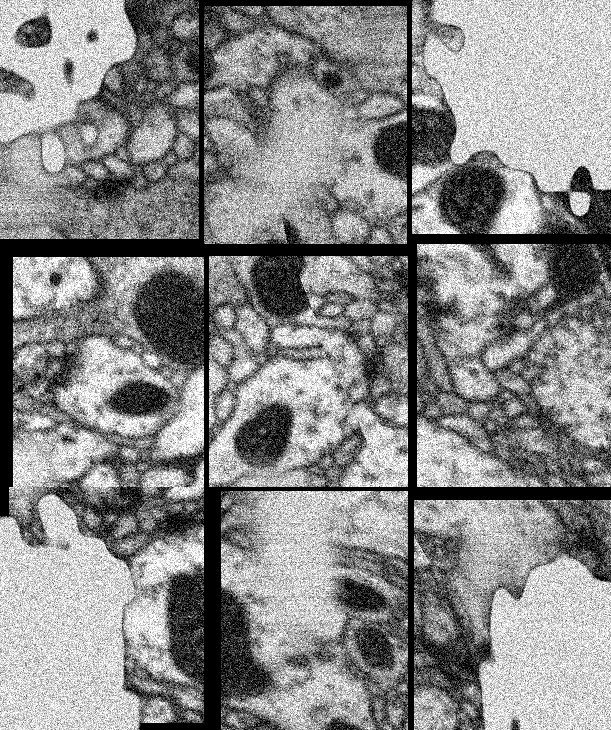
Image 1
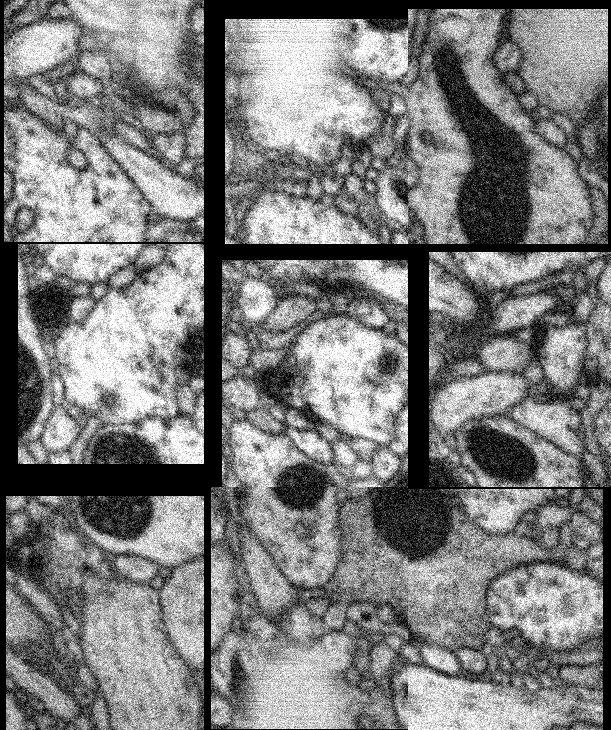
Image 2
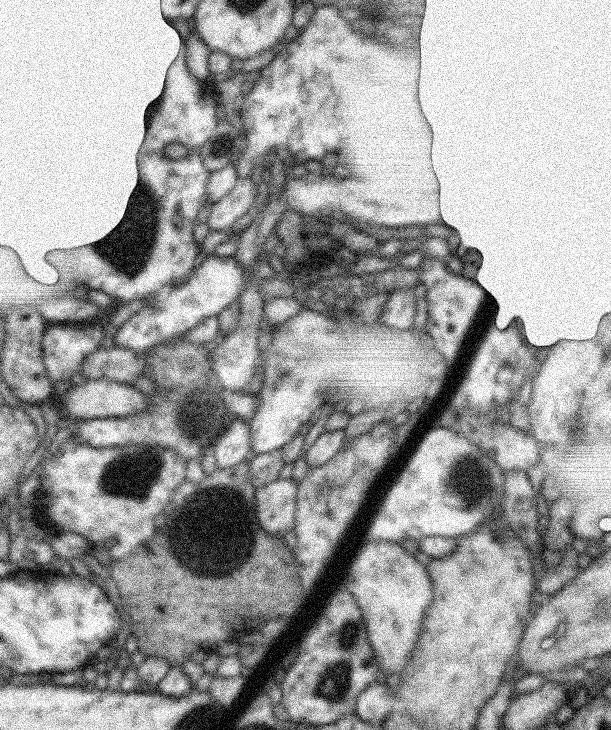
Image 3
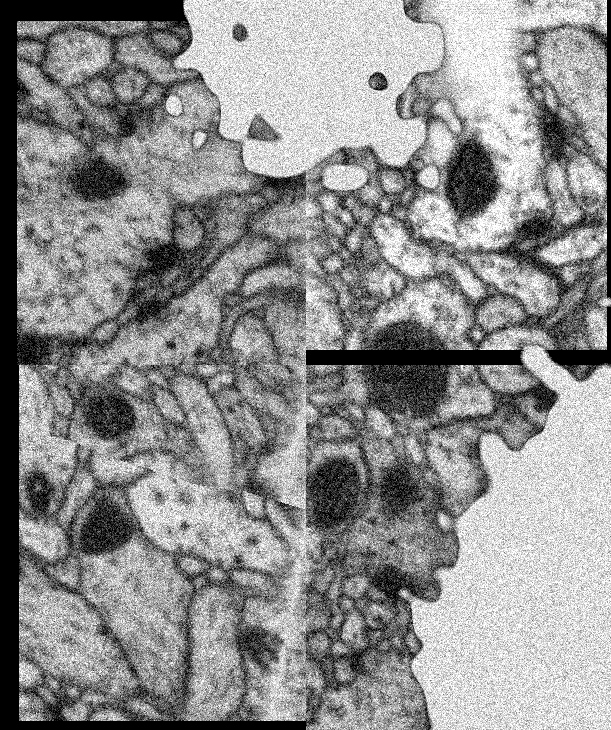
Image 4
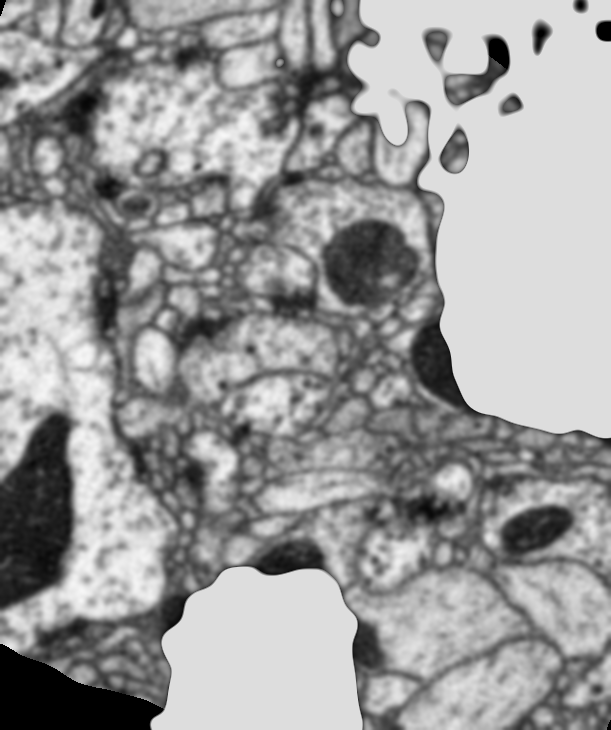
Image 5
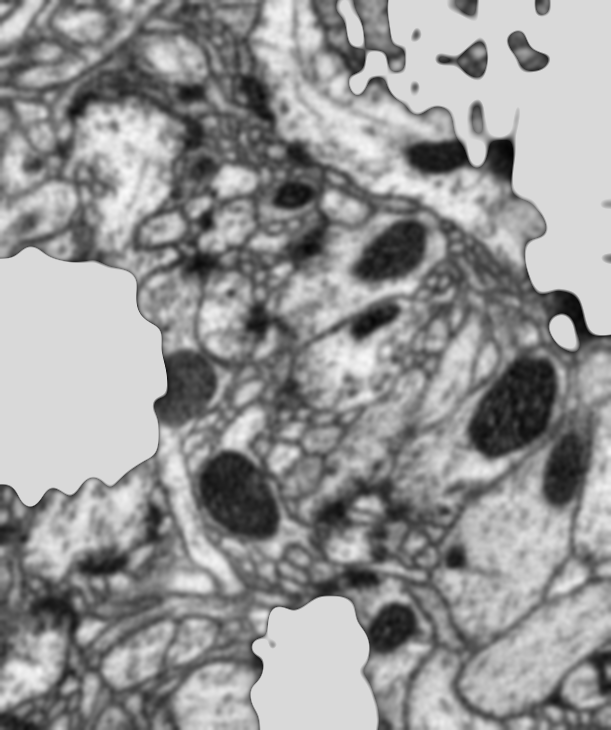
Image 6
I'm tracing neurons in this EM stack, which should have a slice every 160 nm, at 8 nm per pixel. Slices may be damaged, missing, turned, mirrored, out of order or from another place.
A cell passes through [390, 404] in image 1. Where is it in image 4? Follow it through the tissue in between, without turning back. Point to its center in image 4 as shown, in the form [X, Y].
[253, 351]

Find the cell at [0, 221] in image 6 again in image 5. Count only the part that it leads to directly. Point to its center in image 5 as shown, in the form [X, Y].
[240, 67]

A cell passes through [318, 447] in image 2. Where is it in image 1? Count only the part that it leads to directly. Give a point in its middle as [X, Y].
[295, 336]

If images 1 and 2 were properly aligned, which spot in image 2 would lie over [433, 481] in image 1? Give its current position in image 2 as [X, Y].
[265, 210]

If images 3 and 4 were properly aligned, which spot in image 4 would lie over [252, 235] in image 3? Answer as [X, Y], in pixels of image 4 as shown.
[355, 195]

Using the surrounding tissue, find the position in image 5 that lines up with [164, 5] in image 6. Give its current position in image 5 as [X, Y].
[6, 116]

